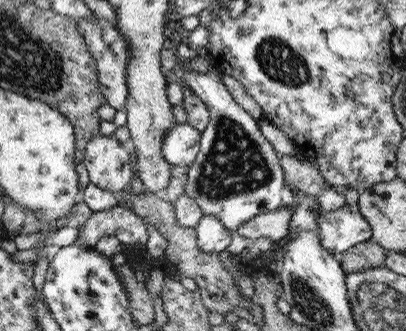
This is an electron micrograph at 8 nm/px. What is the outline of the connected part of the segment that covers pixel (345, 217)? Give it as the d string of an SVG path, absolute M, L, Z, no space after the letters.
M347 204L331 211L323 211L315 219L321 248L340 256L351 246L371 238L371 228L363 219L356 204Z

